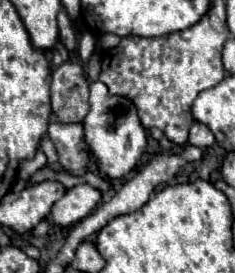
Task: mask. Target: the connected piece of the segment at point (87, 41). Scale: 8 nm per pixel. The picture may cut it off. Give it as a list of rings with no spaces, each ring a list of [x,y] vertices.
[[[82,33],[80,43],[78,43],[78,49],[80,49],[80,57],[82,57],[82,61],[88,63],[90,57],[92,57],[92,53],[94,53],[94,39],[92,39],[90,35]]]

